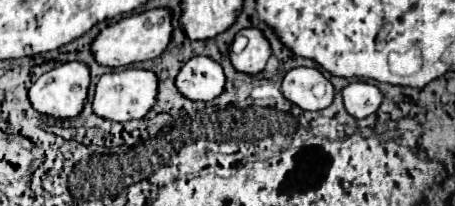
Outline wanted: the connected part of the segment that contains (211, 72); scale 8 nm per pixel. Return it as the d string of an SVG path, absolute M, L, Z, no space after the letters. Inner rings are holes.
M192 57L178 73L178 91L192 101L212 101L224 91L224 71L210 57Z

